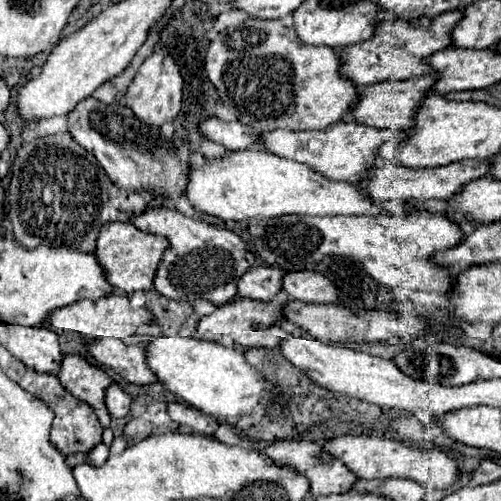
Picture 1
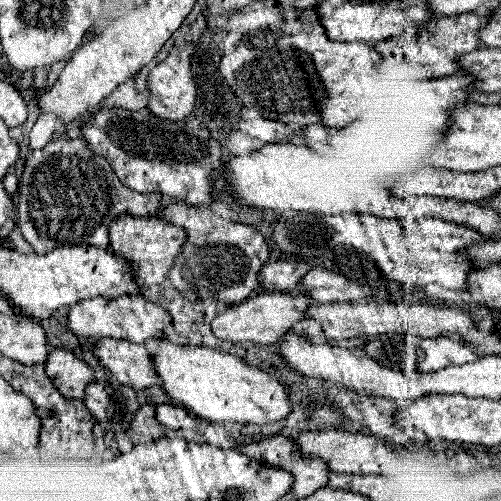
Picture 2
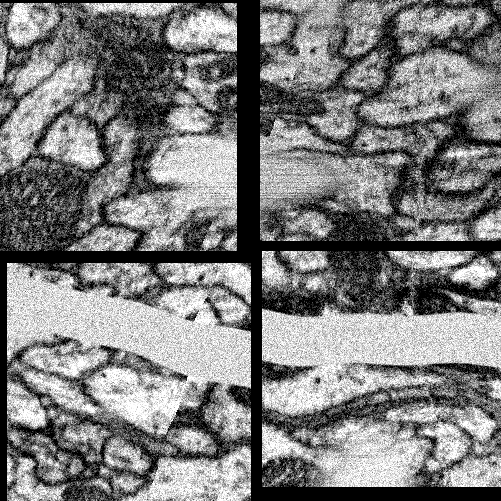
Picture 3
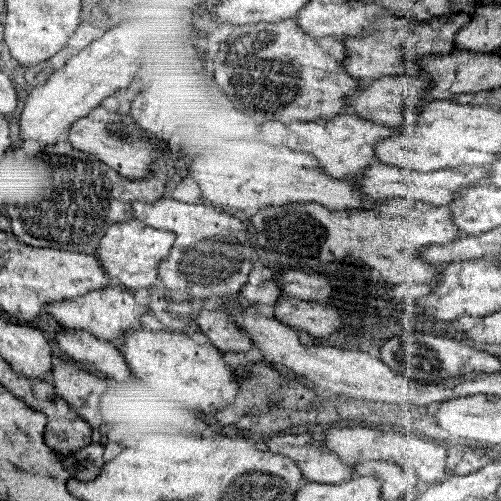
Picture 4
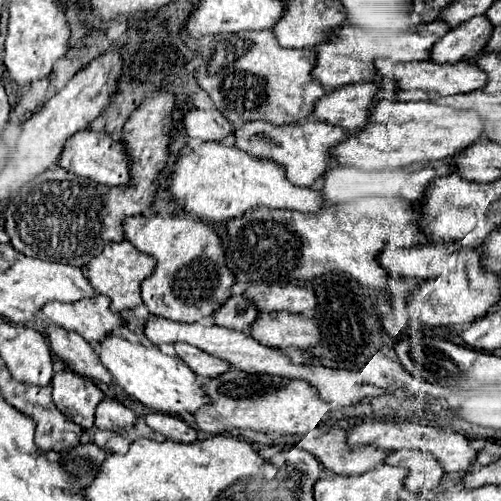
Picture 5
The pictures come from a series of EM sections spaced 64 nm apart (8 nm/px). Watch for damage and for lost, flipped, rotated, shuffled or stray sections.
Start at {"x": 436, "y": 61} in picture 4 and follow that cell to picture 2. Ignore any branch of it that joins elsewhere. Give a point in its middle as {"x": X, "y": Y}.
{"x": 497, "y": 69}

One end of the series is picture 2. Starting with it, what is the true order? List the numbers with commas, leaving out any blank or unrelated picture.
2, 1, 4, 5, 3

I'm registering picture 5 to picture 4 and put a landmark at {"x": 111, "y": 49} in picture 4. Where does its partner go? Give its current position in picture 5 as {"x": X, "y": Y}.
{"x": 108, "y": 63}

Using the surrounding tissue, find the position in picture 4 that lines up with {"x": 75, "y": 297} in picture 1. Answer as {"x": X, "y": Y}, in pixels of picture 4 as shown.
{"x": 84, "y": 293}

